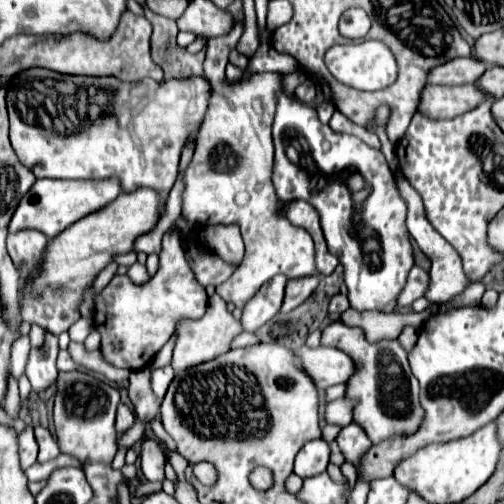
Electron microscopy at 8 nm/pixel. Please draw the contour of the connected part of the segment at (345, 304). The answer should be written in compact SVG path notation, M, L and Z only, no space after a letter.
M335 294L331 300L329 300L329 312L345 312L349 308L349 300L345 294Z

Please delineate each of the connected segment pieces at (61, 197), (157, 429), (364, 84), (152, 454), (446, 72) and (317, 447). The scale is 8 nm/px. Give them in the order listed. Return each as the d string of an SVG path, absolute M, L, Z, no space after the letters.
M49 178L37 180L35 186L27 192L27 196L23 196L23 200L19 202L19 208L15 210L9 222L9 232L35 228L43 232L47 238L55 238L59 236L59 232L63 232L77 220L113 202L119 194L121 188L117 180L49 180Z
M159 415L155 416L150 421L150 426L153 433L159 440L163 440L170 450L176 451L176 444L174 440L163 429L163 425L161 423Z
M365 40L361 44L351 44L351 46L333 46L325 54L325 64L339 82L357 90L383 90L391 86L395 82L395 76L399 74L395 56L379 40Z
M143 440L143 450L141 450L141 470L149 482L163 482L165 474L165 456L159 448L157 442L153 440Z
M475 56L449 60L431 70L429 84L473 84L483 76L487 68L489 64L483 64L483 60L475 60Z
M311 440L295 458L295 474L301 478L311 478L321 474L329 462L329 444L325 440Z

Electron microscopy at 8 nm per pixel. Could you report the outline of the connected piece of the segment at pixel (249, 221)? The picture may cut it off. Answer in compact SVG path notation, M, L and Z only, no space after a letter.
M243 20L235 24L233 38L207 40L205 76L213 86L211 106L197 132L197 148L183 172L183 218L191 224L215 226L237 224L245 240L245 258L223 286L217 288L225 302L233 302L243 308L245 302L275 274L283 274L289 280L315 276L315 246L311 234L293 226L287 218L277 214L277 196L271 184L273 142L271 124L277 108L279 92L291 96L291 100L303 104L293 92L285 90L281 74L255 74L243 82L229 82L225 78L225 66L229 52L239 42L245 30Z

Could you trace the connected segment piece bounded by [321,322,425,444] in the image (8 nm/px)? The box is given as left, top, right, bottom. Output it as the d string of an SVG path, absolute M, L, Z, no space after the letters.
M331 322L323 330L321 342L323 346L343 350L357 362L357 372L347 382L347 396L359 400L353 410L353 420L365 428L373 444L381 444L397 436L409 436L421 428L425 412L419 404L419 382L409 368L407 352L397 340L381 340L371 344L359 328L351 328L343 322Z

